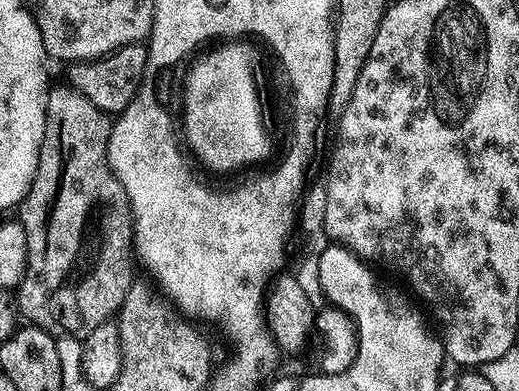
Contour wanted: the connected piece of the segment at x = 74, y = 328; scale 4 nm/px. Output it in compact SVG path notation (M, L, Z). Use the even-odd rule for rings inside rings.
M62 85L50 86L47 97L47 109L45 110L45 132L41 142L41 152L39 153L39 165L33 178L31 189L26 193L25 200L19 204L19 222L27 233L27 269L20 287L16 288L17 306L21 308L21 314L32 326L41 327L48 331L50 335L56 337L63 333L69 333L78 337L94 331L97 327L106 326L121 310L123 297L127 297L129 288L135 282L133 271L129 268L129 255L131 259L132 237L133 237L133 211L129 208L129 198L123 189L121 182L115 177L115 173L109 167L109 129L111 119L106 112L100 111L83 93L79 93L75 88Z

